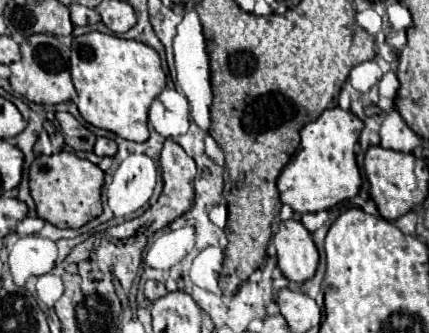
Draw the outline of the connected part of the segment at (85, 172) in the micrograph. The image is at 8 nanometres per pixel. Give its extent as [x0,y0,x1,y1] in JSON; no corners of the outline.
[30,151,104,229]

